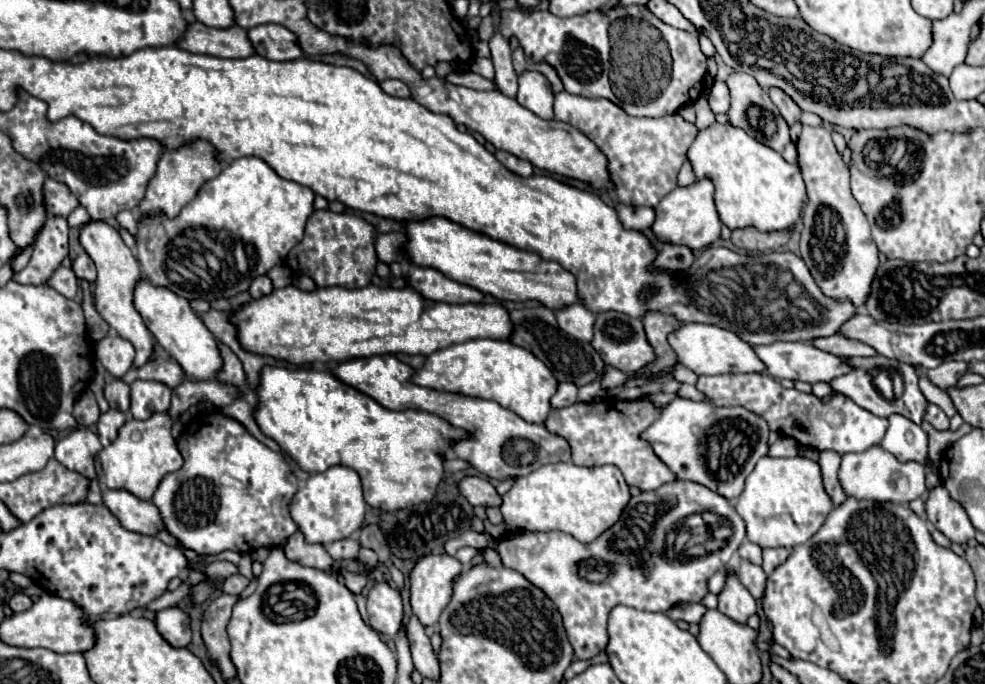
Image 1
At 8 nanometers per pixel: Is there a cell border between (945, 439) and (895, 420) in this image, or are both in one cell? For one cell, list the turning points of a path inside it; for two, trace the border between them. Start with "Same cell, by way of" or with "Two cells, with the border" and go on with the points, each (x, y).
Two cells, with the border (922, 426), (922, 429), (926, 432), (926, 435), (928, 436), (929, 449), (928, 458), (925, 460), (926, 463)

